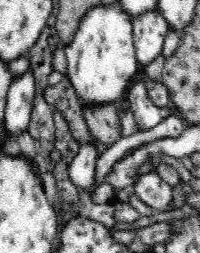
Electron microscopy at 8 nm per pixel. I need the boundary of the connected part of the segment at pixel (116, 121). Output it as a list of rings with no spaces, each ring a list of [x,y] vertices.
[[[106,107],[102,111],[84,111],[84,119],[88,122],[88,129],[96,138],[100,150],[114,147],[122,137],[122,121],[117,107]]]

